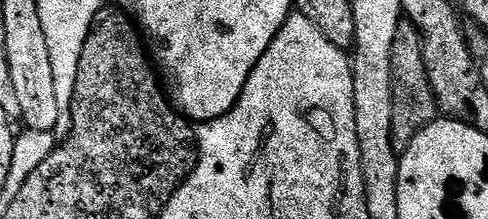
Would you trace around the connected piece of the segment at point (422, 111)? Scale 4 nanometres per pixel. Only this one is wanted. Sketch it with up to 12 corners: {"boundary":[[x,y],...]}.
{"boundary":[[406,20],[393,42],[393,140],[402,152],[440,108],[423,37]]}

